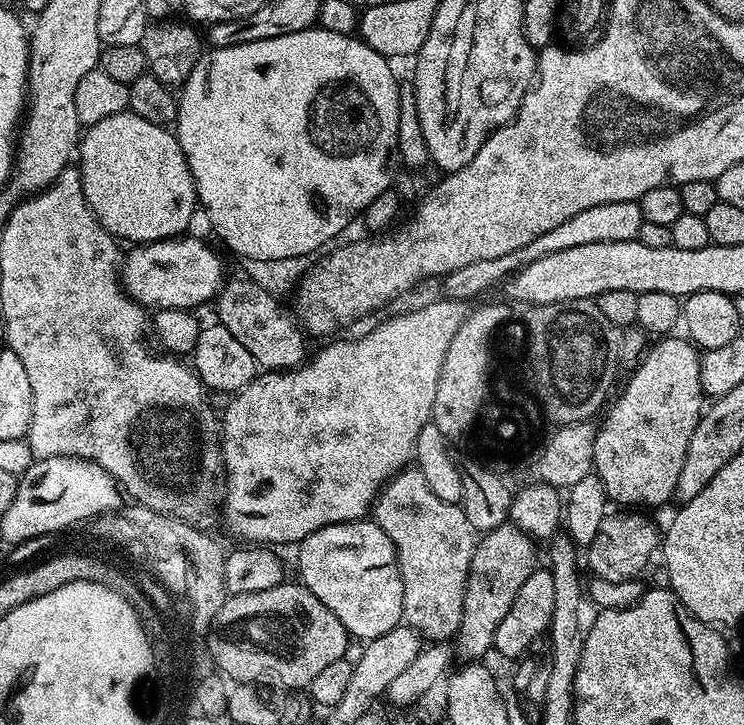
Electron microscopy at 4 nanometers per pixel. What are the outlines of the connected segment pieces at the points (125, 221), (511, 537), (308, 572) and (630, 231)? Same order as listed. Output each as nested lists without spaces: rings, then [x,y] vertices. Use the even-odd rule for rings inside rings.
[[[130,110],[110,114],[110,118],[102,118],[102,122],[87,125],[78,145],[78,167],[88,204],[107,232],[121,242],[133,240],[133,245],[143,246],[156,240],[173,239],[187,233],[196,212],[198,216],[196,183],[175,131],[162,124],[146,122],[146,118],[138,118],[138,114]]]
[[[513,524],[500,525],[479,539],[471,556],[471,570],[468,572],[464,591],[462,622],[454,640],[455,651],[461,661],[480,662],[493,651],[496,631],[502,618],[506,618],[506,610],[514,606],[518,590],[526,582],[526,578],[536,570],[534,547],[536,544],[532,537]]]
[[[361,518],[326,526],[300,541],[298,551],[299,579],[340,619],[349,637],[367,642],[401,623],[402,578],[396,548],[375,520]]]
[[[635,200],[592,206],[589,210],[582,210],[581,213],[574,214],[573,218],[568,218],[560,226],[548,230],[546,234],[542,234],[539,238],[534,238],[534,241],[528,242],[521,249],[514,250],[513,253],[504,254],[499,258],[472,262],[454,272],[449,272],[442,282],[445,290],[443,293],[447,299],[470,302],[472,298],[480,295],[496,282],[505,281],[508,277],[515,275],[530,262],[536,262],[539,258],[557,253],[559,250],[566,250],[573,246],[584,246],[593,242],[635,240],[639,237],[642,224],[641,208]]]

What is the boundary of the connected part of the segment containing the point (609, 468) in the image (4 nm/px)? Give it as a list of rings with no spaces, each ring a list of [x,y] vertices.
[[[672,334],[657,339],[653,343],[656,345],[645,351],[631,369],[632,377],[625,382],[620,397],[607,405],[604,421],[599,421],[592,466],[609,501],[641,504],[641,509],[650,510],[676,495],[690,438],[694,438],[694,430],[706,408],[700,381],[701,353],[691,340],[678,337]]]

